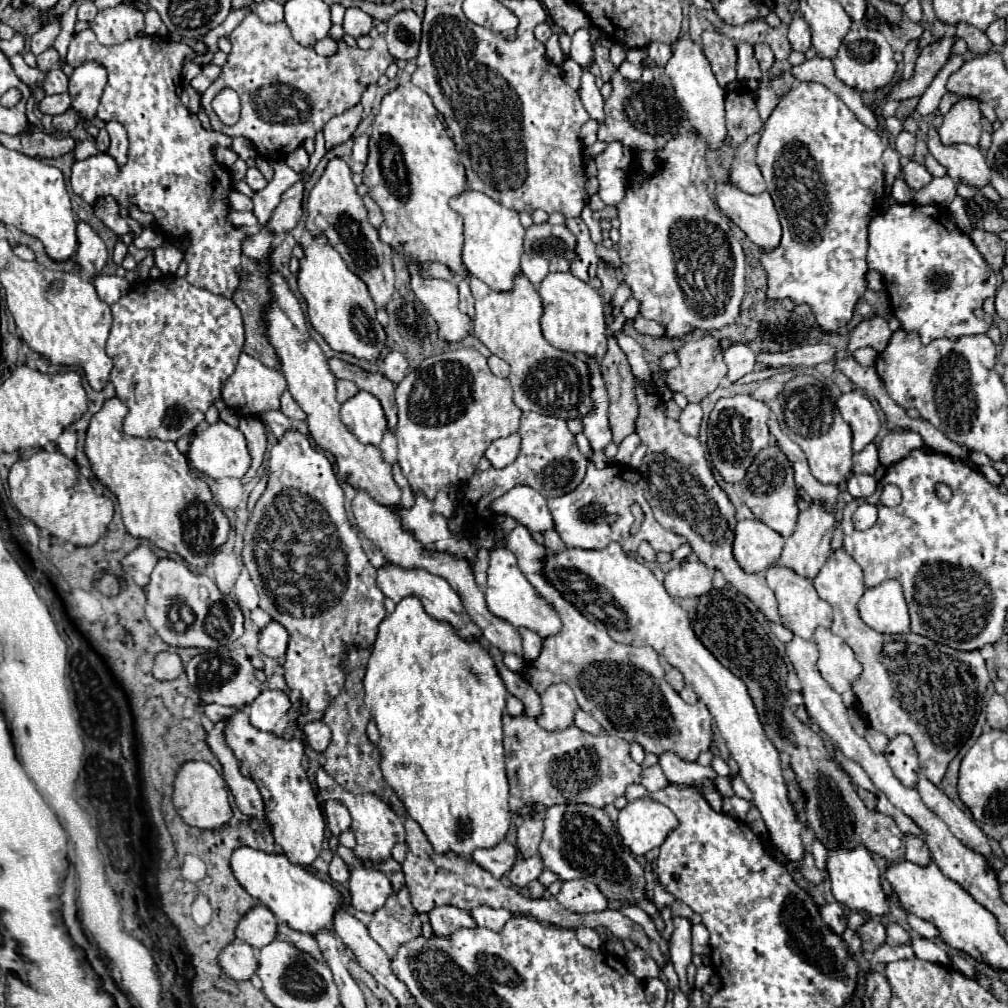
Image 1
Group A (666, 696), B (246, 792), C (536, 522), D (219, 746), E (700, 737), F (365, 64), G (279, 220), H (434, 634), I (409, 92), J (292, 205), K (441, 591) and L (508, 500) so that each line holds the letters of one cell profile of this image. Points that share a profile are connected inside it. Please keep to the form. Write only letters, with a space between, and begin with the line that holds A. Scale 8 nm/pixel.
A E
B D
C L
F
G J
H
I
K

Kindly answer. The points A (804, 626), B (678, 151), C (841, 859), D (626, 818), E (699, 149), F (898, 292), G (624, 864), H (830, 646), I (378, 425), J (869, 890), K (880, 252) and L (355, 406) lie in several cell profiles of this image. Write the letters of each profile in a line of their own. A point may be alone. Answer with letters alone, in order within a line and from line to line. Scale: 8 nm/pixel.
A
B E
C J
D
F K
G
H
I L

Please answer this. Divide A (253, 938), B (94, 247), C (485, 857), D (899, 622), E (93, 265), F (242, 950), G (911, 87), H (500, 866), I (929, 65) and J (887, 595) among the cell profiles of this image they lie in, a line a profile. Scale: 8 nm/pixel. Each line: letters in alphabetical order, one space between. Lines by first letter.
A
B E
C H
D J
F
G I

